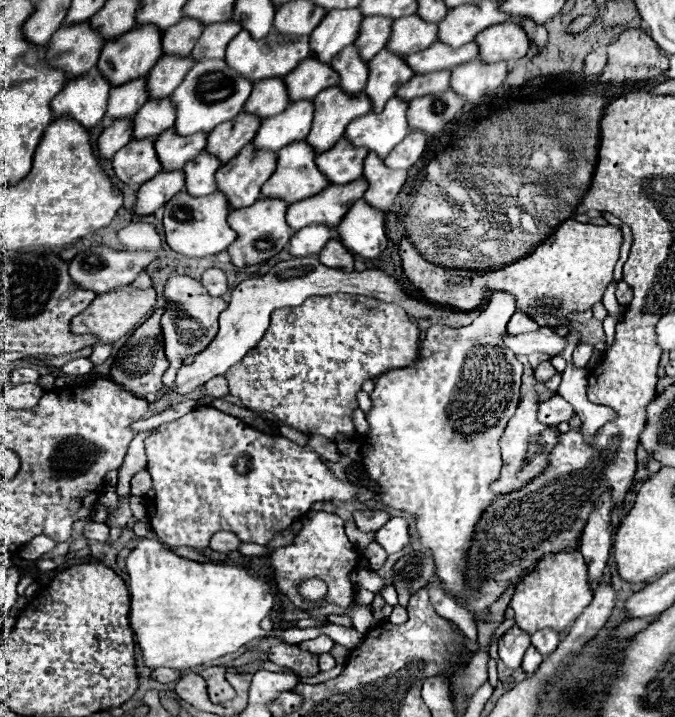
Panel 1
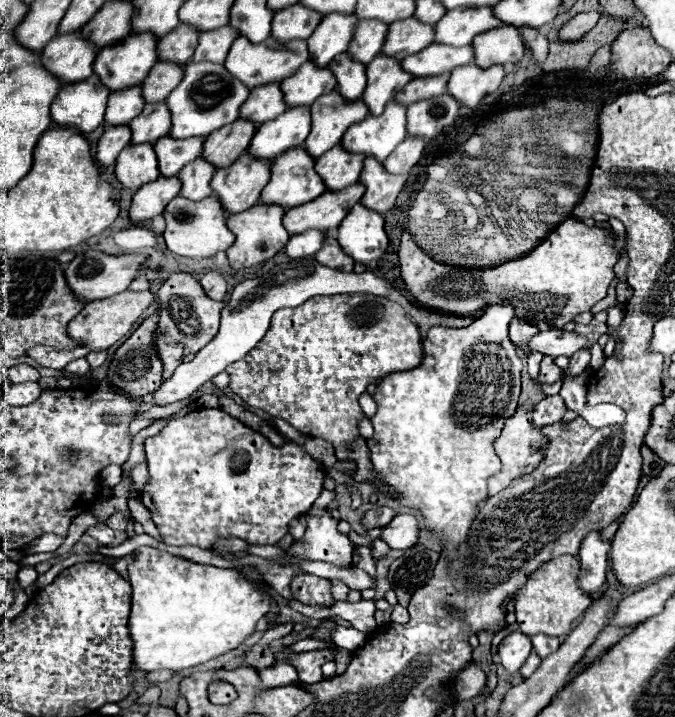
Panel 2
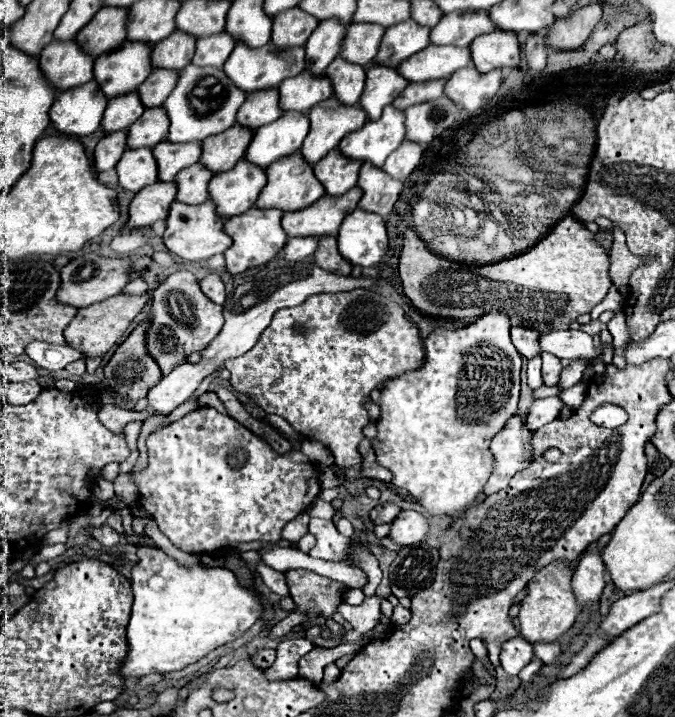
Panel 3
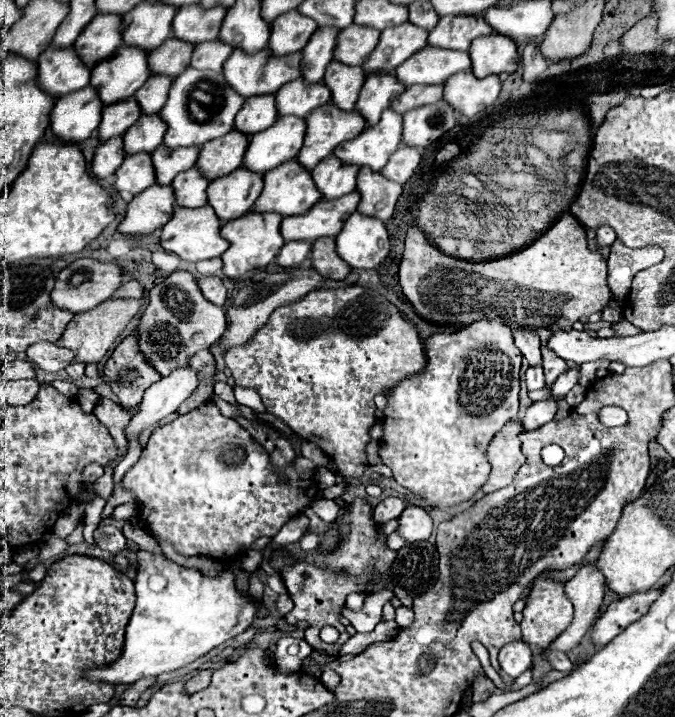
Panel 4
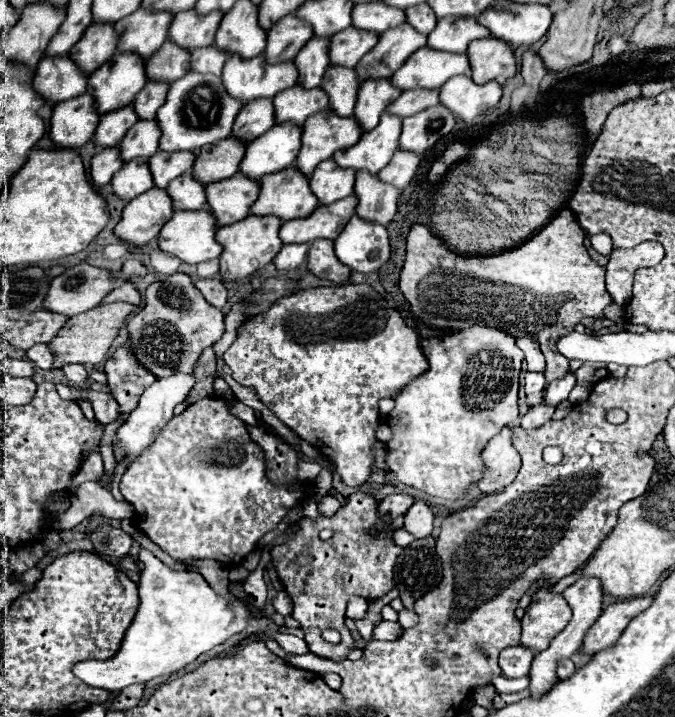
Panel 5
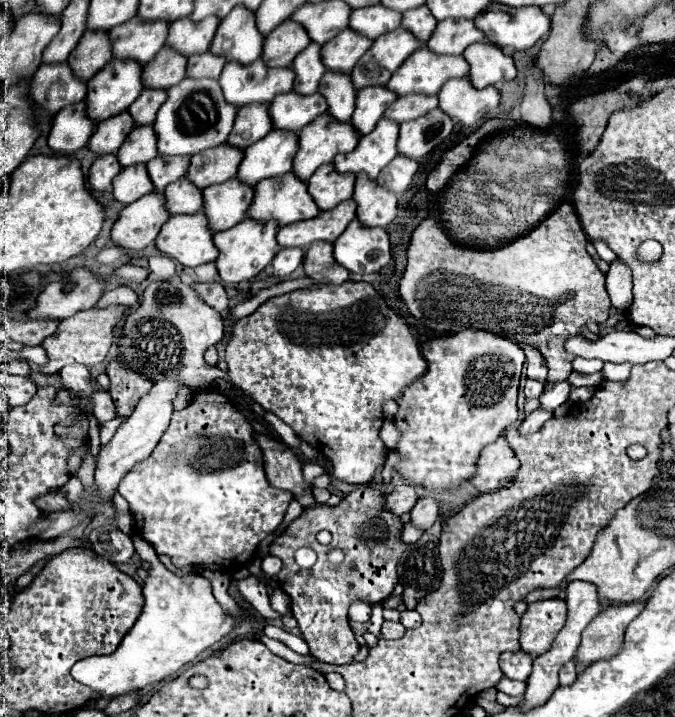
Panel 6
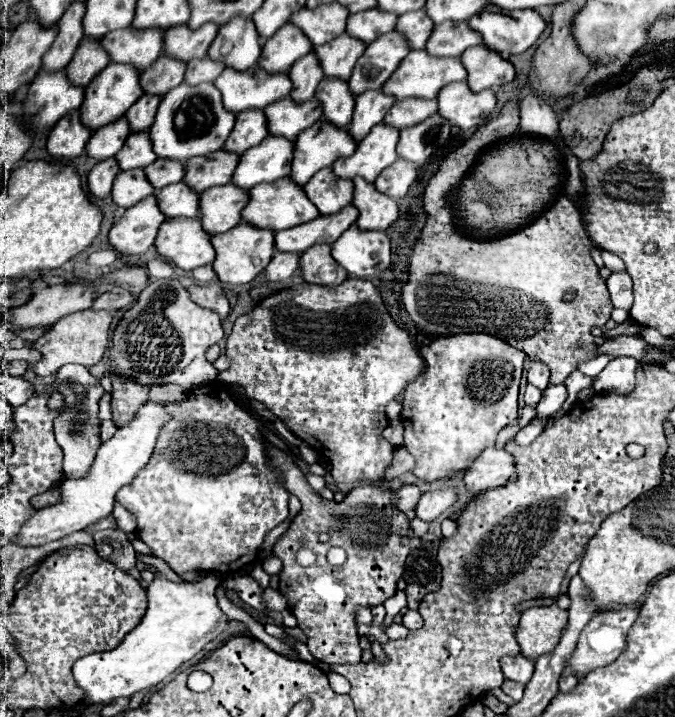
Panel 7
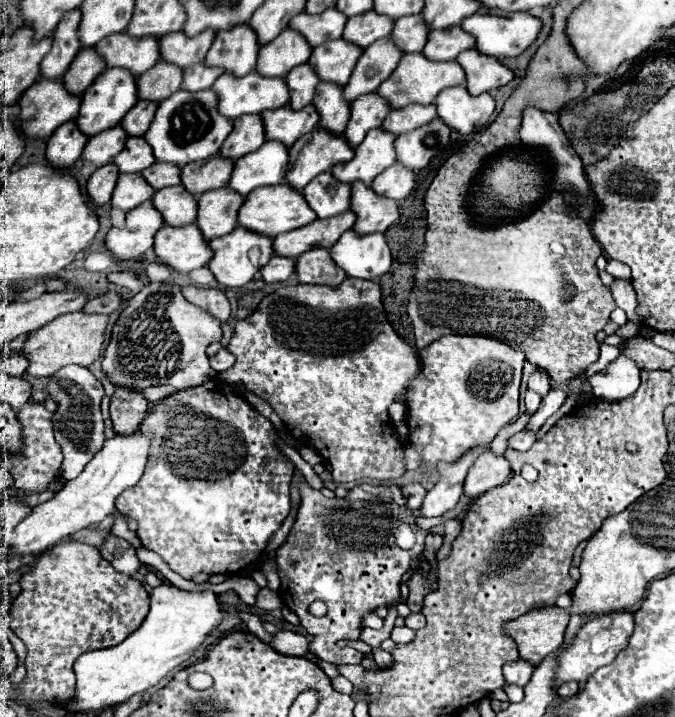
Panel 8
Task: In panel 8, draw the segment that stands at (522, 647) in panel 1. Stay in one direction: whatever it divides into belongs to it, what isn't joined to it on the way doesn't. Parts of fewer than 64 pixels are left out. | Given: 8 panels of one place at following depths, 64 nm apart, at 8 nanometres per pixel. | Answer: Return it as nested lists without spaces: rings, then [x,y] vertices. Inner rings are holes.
[[[516,660],[516,662],[510,662],[510,664],[504,664],[506,682],[514,684],[514,686],[520,686],[520,688],[524,688],[528,684],[532,672],[534,672],[534,666],[530,662]]]

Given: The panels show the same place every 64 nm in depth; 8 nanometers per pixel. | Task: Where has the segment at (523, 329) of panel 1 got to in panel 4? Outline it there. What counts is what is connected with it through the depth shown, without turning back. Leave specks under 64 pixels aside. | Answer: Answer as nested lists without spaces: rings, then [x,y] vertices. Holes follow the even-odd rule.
[[[514,332],[514,342],[516,342],[518,350],[524,354],[524,358],[528,360],[530,366],[542,364],[540,338],[536,338],[536,334],[532,334],[532,332]]]

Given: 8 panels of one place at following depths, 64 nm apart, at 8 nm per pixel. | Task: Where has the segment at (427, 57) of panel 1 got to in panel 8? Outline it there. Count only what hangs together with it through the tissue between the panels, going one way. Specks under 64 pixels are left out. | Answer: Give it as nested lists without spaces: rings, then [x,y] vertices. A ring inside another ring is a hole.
[[[420,52],[420,54],[404,54],[396,70],[390,74],[388,80],[380,84],[376,94],[382,96],[392,110],[400,110],[408,104],[428,106],[444,88],[452,88],[460,84],[464,84],[464,70],[458,62],[428,62],[428,58],[424,58],[424,54]]]

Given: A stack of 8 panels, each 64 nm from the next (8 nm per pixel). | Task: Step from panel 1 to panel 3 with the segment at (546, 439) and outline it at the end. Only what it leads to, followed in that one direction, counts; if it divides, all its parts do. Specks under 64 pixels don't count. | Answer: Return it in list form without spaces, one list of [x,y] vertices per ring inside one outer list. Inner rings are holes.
[[[512,416],[506,426],[492,438],[490,452],[494,456],[494,472],[484,486],[486,496],[506,488],[510,478],[528,466],[532,460],[530,436],[532,432],[524,426],[524,418]]]

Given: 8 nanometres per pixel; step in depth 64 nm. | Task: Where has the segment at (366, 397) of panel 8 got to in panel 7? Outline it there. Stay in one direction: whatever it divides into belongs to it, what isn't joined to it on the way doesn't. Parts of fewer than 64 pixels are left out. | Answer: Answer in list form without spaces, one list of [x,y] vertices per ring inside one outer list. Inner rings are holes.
[[[350,278],[348,282],[342,282],[336,288],[328,288],[328,286],[308,286],[308,284],[298,284],[292,288],[284,288],[280,292],[276,292],[274,296],[262,300],[252,312],[240,316],[234,322],[234,330],[228,336],[228,344],[226,344],[226,356],[232,360],[232,366],[224,372],[218,374],[218,380],[228,382],[228,384],[240,384],[244,388],[244,392],[254,398],[260,400],[262,404],[268,406],[268,410],[272,410],[300,440],[304,440],[308,446],[312,446],[314,450],[318,450],[322,456],[326,456],[332,464],[332,478],[336,482],[354,482],[354,480],[382,480],[386,474],[386,468],[392,464],[394,458],[394,450],[396,446],[392,446],[386,438],[382,438],[384,428],[388,426],[388,418],[386,418],[386,404],[390,400],[394,400],[398,394],[404,392],[404,388],[416,380],[422,372],[424,372],[424,360],[420,358],[416,344],[410,340],[408,332],[398,328],[394,324],[394,320],[390,318],[388,310],[382,304],[380,292],[378,288],[368,282],[368,280],[354,280]]]

